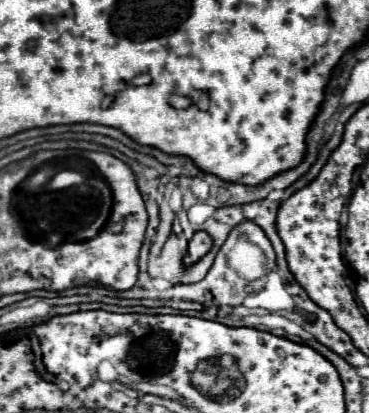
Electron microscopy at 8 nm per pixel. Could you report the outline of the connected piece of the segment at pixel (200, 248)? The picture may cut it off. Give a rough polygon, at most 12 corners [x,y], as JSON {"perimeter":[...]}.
{"perimeter":[[197,231],[189,241],[183,265],[191,267],[209,249],[213,241],[205,231]]}

